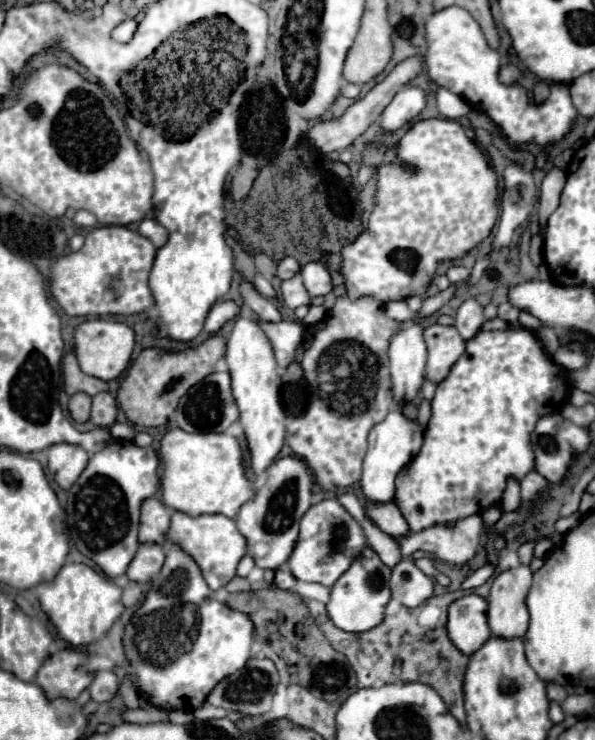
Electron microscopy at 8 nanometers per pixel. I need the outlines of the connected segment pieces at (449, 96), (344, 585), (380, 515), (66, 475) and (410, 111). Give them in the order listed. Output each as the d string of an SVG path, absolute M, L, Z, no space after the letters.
M439 87L435 91L435 97L437 97L439 113L447 119L459 119L471 111L471 105L463 97L459 97L459 95L443 89L443 87Z
M365 547L361 555L351 563L351 567L331 587L331 597L327 603L327 613L331 621L339 629L351 633L361 633L377 627L383 621L385 607L391 599L389 579L391 579L391 569L379 559L379 555L371 547Z
M367 503L365 509L367 509L367 517L387 535L391 537L411 535L411 529L395 503L385 503L385 507L373 507L373 503Z
M57 443L51 445L47 451L47 467L61 489L69 489L77 481L87 461L89 455L81 445Z
M403 87L381 113L379 125L385 133L395 133L415 119L425 107L425 93L419 87Z

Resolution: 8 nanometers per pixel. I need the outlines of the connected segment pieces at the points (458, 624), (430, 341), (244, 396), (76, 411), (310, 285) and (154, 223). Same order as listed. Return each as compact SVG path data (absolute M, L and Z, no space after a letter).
M465 595L449 605L447 633L453 645L471 655L491 637L487 625L487 601L479 595Z
M439 323L425 327L423 339L427 345L427 379L441 383L465 353L465 339L453 325L445 327Z
M239 317L233 325L231 337L227 341L225 361L231 373L231 389L235 403L239 407L239 421L243 425L247 447L251 453L251 469L255 475L261 475L279 455L285 443L285 413L279 403L279 385L281 377L277 371L277 361L273 359L273 347L265 333L253 317Z
M75 393L69 397L69 413L75 423L89 421L91 413L91 397L87 393Z
M307 263L303 269L301 269L301 275L303 275L303 285L309 293L309 297L319 297L319 295L327 295L333 285L331 285L331 275L329 271L323 267L323 263Z
M143 219L139 223L139 233L147 237L157 249L167 243L167 229L157 219Z

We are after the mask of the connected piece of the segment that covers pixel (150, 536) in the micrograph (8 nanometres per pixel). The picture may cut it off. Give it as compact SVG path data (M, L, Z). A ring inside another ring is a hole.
M149 497L141 503L141 523L139 541L141 543L165 543L165 533L169 529L171 511L157 499Z

